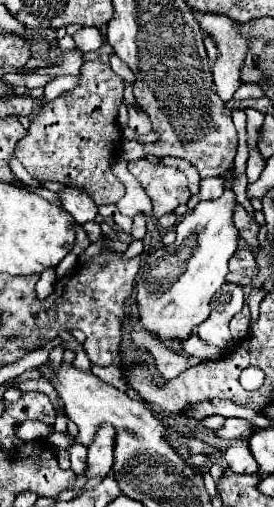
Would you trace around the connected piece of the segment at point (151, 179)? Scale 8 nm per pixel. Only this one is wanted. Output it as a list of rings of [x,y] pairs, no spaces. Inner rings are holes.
[[[140,158],[130,160],[128,170],[140,180],[142,188],[150,196],[156,218],[170,214],[176,206],[186,204],[190,198],[188,180],[176,168],[152,164],[146,158]]]

